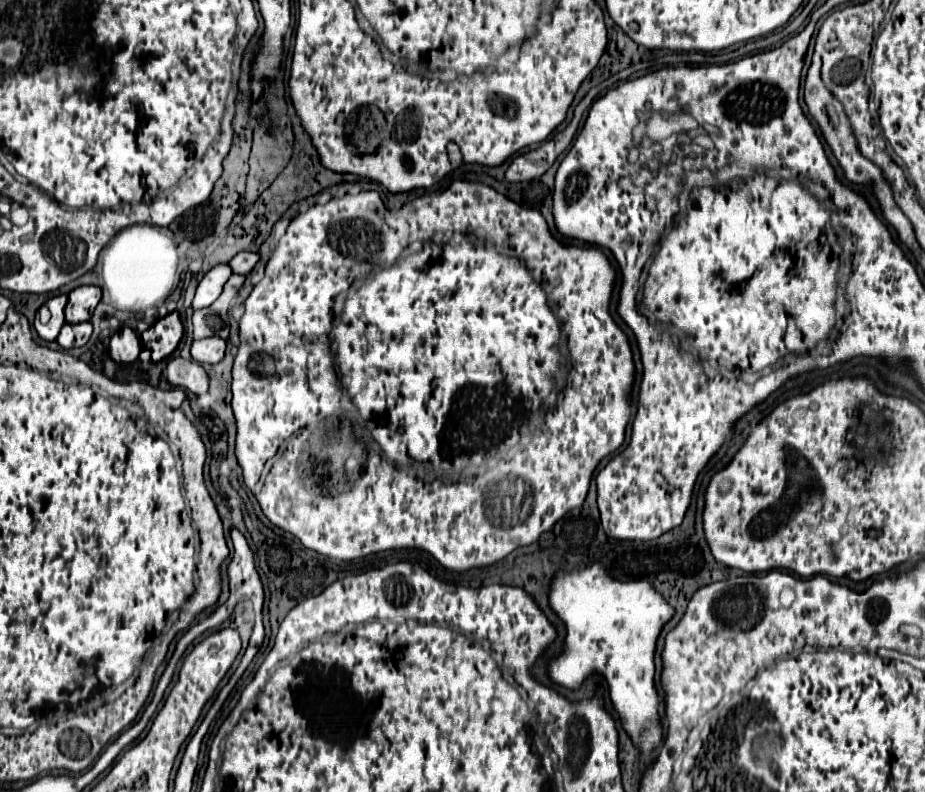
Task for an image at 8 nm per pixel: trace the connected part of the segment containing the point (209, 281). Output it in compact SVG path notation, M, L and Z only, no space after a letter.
M218 264L214 266L210 272L206 272L206 276L202 278L202 282L196 288L196 296L192 300L192 308L200 310L210 306L222 292L226 280L232 276L232 270L228 264Z

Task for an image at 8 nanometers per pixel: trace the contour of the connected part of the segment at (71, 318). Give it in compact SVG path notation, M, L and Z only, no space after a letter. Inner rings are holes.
M80 286L80 288L74 288L68 294L66 322L68 324L88 322L92 318L94 308L100 302L100 298L102 298L102 292L100 292L98 286Z

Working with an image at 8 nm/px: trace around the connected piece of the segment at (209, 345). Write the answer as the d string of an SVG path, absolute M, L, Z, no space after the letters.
M204 338L194 340L190 354L198 364L218 364L224 358L226 342L222 338Z

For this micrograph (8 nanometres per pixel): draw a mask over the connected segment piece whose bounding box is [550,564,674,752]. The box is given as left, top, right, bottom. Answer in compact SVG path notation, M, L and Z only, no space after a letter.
M592 564L580 572L556 574L550 590L550 606L566 624L564 652L550 662L550 678L566 688L578 688L588 674L602 674L608 682L610 700L620 714L626 732L640 750L654 750L662 740L662 726L658 722L658 698L654 688L654 648L662 626L672 618L674 610L648 582L618 582L612 580L600 564Z

